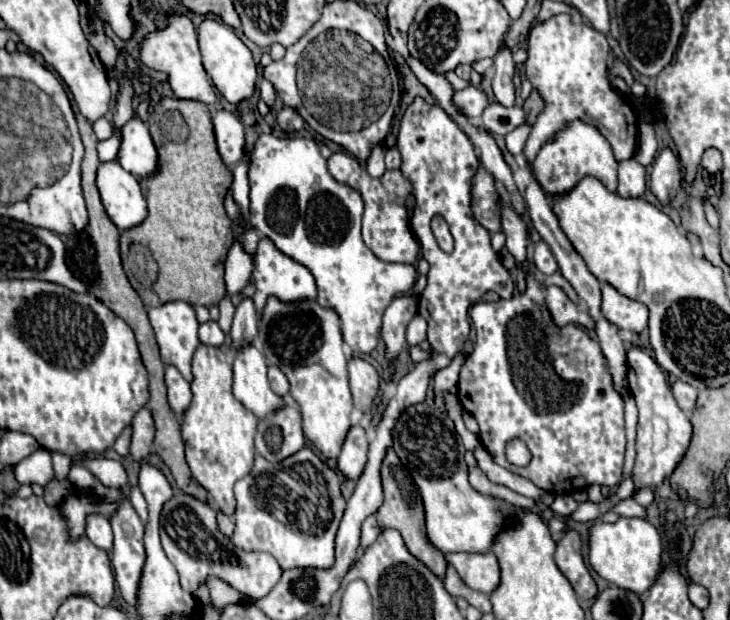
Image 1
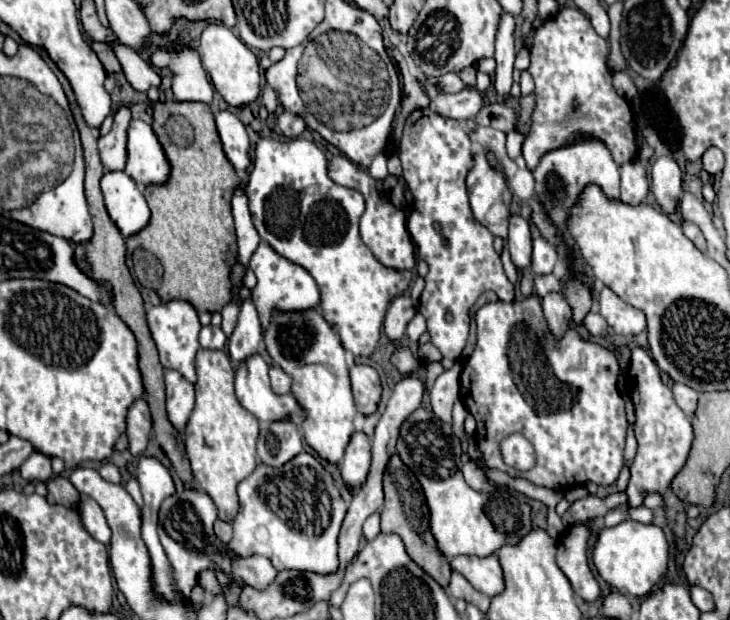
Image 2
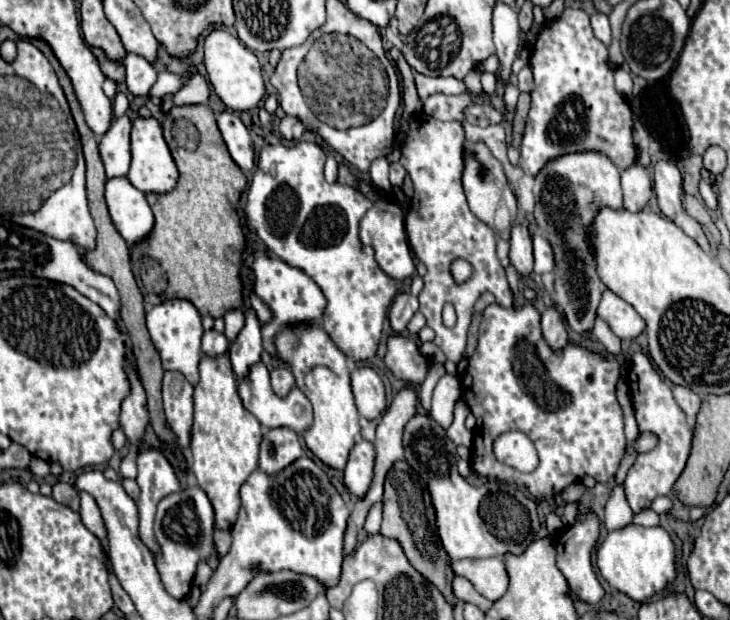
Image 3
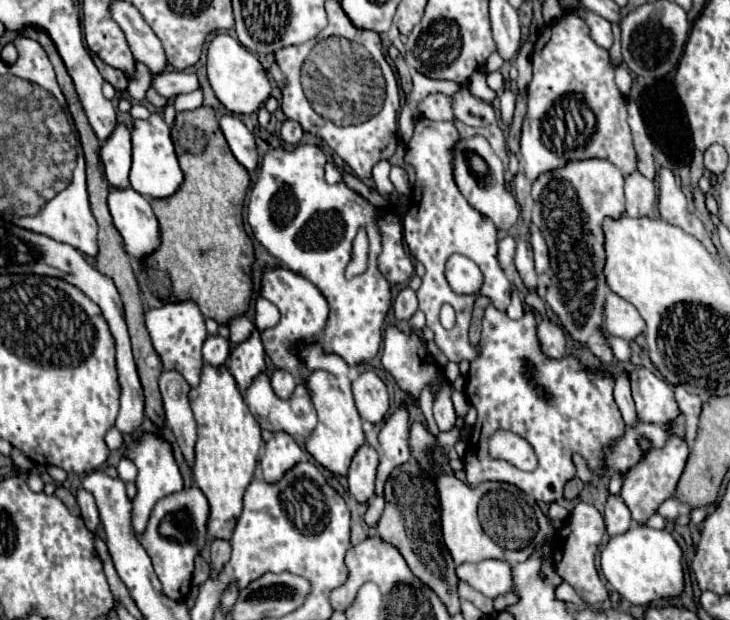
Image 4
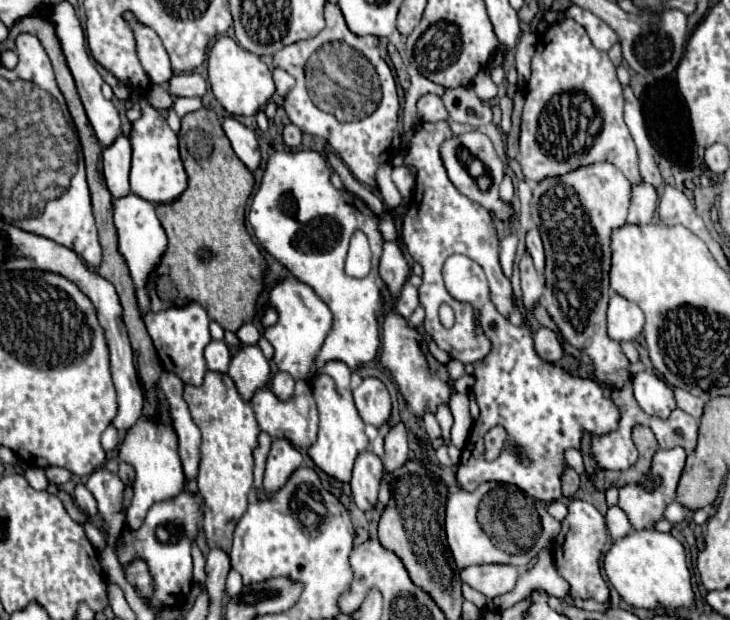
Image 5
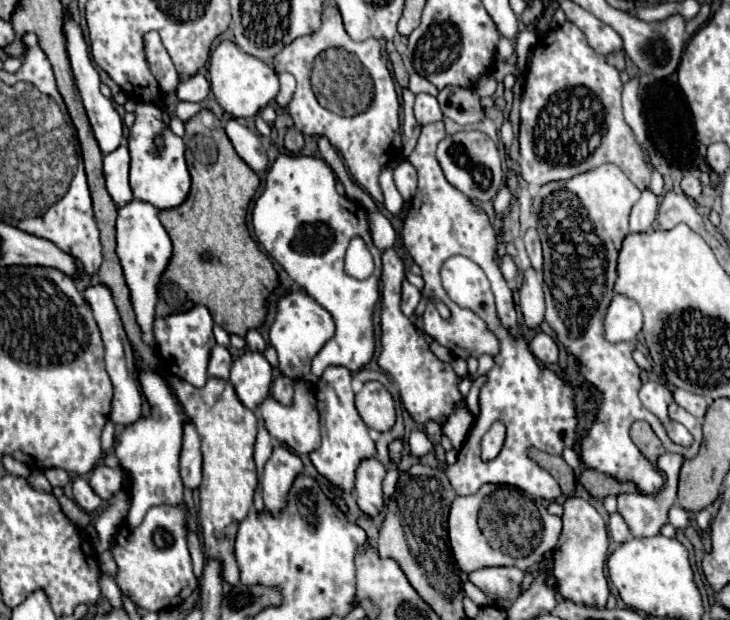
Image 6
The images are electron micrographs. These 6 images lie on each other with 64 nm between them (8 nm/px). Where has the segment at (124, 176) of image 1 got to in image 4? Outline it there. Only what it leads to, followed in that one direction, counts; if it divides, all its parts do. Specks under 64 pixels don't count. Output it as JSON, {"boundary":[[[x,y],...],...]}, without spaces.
{"boundary":[[[110,188],[108,208],[114,218],[114,226],[124,238],[126,252],[140,260],[160,244],[158,220],[150,208],[148,198],[134,188]]]}

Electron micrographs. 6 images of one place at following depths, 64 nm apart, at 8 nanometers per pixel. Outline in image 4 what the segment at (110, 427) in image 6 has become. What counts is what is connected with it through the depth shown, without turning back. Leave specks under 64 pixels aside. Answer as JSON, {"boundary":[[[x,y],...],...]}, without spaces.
{"boundary":[[[110,428],[110,432],[106,434],[104,440],[106,440],[106,444],[108,444],[110,450],[118,450],[118,448],[122,448],[122,444],[124,444],[124,438],[122,438],[122,434],[120,434],[118,428]]]}

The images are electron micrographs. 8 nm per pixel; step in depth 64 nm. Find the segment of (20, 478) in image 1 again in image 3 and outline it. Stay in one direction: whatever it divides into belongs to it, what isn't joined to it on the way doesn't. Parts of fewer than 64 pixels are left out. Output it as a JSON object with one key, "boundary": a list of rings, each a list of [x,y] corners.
{"boundary":[[[32,456],[28,470],[30,470],[36,478],[44,478],[44,476],[48,476],[48,474],[50,474],[50,464],[48,464],[46,460],[42,460],[42,458]]]}

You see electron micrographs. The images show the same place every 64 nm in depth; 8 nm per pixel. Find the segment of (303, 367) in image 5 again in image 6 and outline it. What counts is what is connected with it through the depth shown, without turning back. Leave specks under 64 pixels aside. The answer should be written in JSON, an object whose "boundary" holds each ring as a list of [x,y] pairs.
{"boundary":[[[288,290],[278,298],[278,312],[274,324],[270,326],[270,342],[278,352],[278,368],[292,380],[306,378],[310,374],[312,358],[320,348],[334,336],[332,314],[322,308],[310,294],[304,290]]]}

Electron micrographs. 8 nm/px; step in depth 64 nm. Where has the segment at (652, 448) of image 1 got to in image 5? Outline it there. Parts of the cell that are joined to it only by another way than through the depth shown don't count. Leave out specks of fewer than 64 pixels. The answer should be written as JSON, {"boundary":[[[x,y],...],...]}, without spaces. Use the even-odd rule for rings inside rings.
{"boundary":[[[646,370],[634,374],[632,388],[634,388],[634,398],[638,406],[648,416],[668,418],[670,412],[676,408],[672,388],[664,380],[660,380],[656,374],[650,374]],[[676,446],[670,450],[656,450],[646,482],[644,484],[626,484],[620,488],[618,506],[628,514],[630,524],[634,528],[652,528],[654,522],[662,518],[664,508],[674,500],[676,484],[684,470],[684,462],[686,462],[686,450],[682,446]]]}

